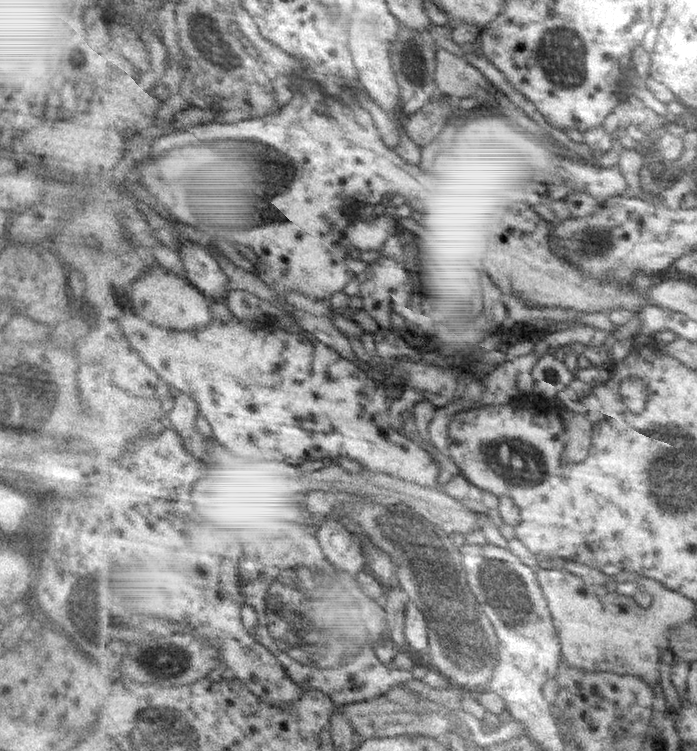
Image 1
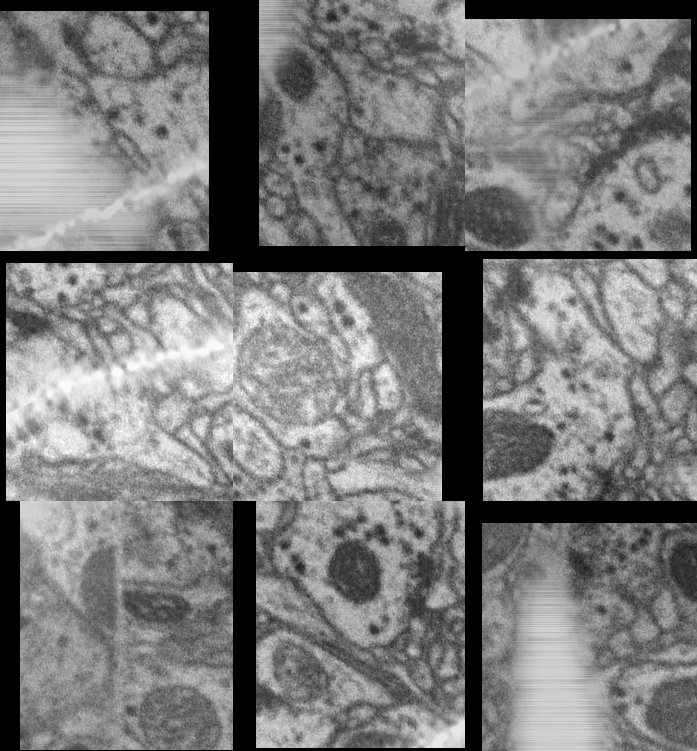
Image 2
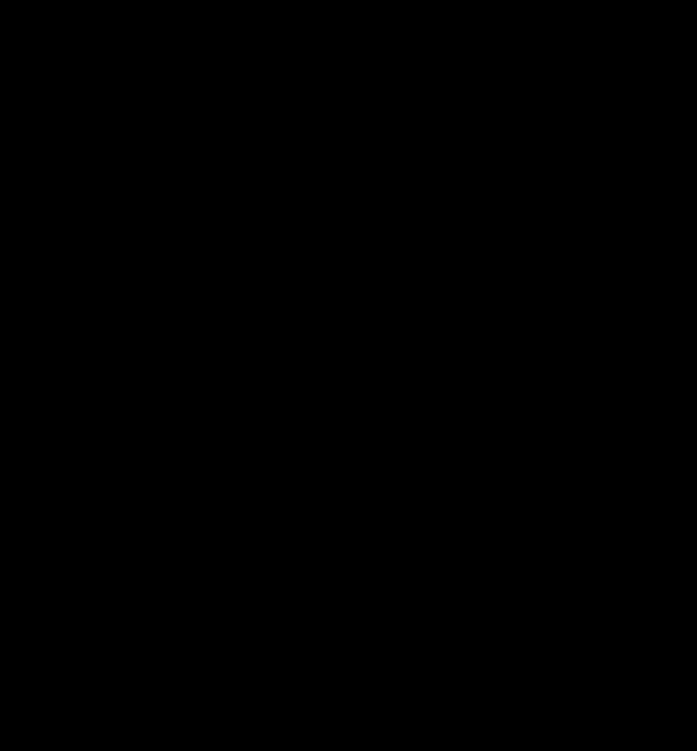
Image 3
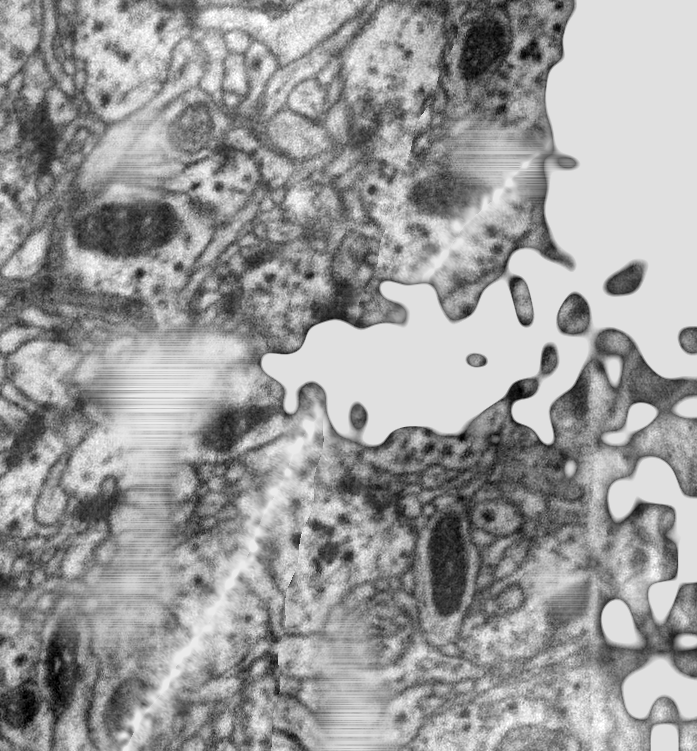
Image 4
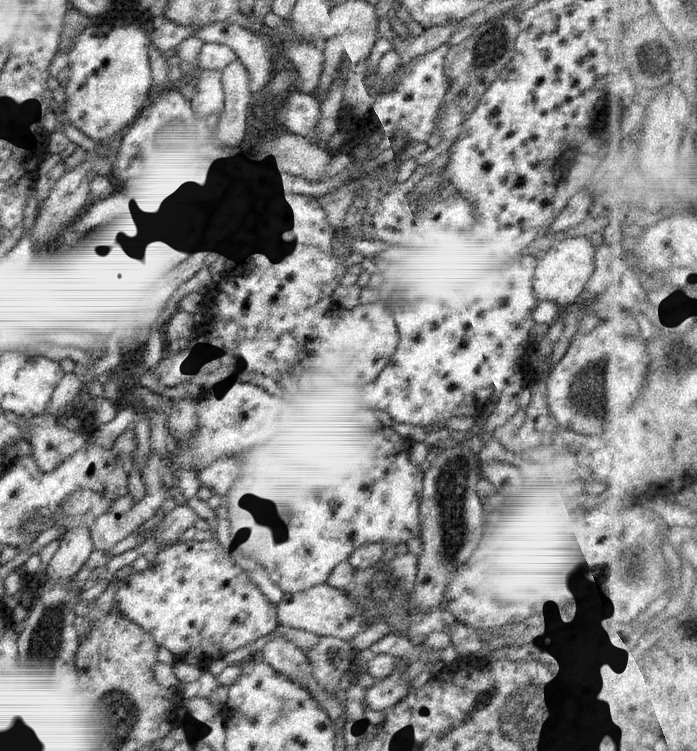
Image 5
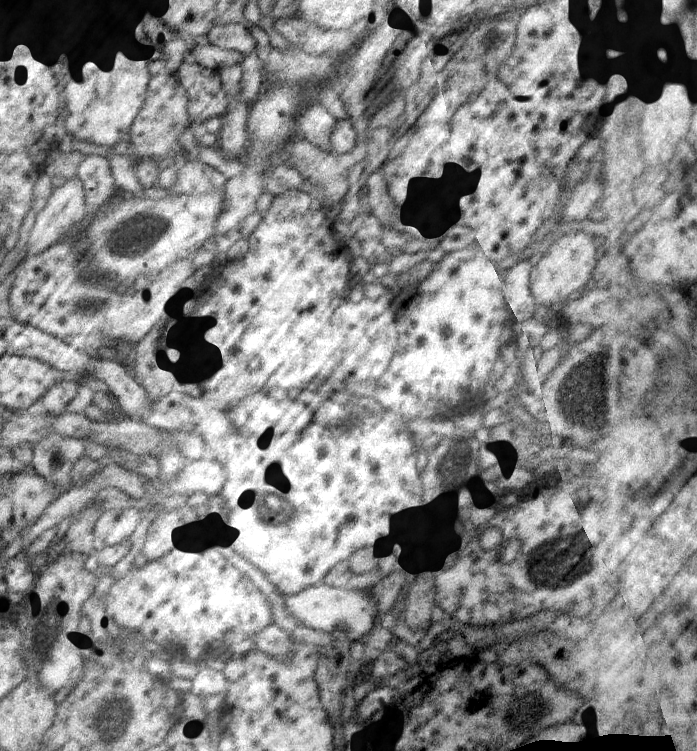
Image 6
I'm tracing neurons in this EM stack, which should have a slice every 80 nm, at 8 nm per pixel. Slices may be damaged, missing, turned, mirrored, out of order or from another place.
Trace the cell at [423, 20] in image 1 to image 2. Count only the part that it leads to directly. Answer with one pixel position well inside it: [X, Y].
[653, 267]

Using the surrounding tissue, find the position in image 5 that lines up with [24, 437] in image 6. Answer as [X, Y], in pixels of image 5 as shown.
[23, 438]

